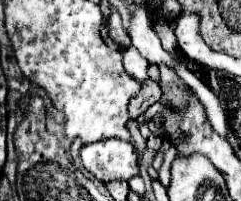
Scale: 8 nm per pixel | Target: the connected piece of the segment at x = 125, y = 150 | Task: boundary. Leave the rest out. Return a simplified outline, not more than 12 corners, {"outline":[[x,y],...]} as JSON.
{"outline":[[128,141],[82,147],[84,167],[102,183],[140,175]]}

